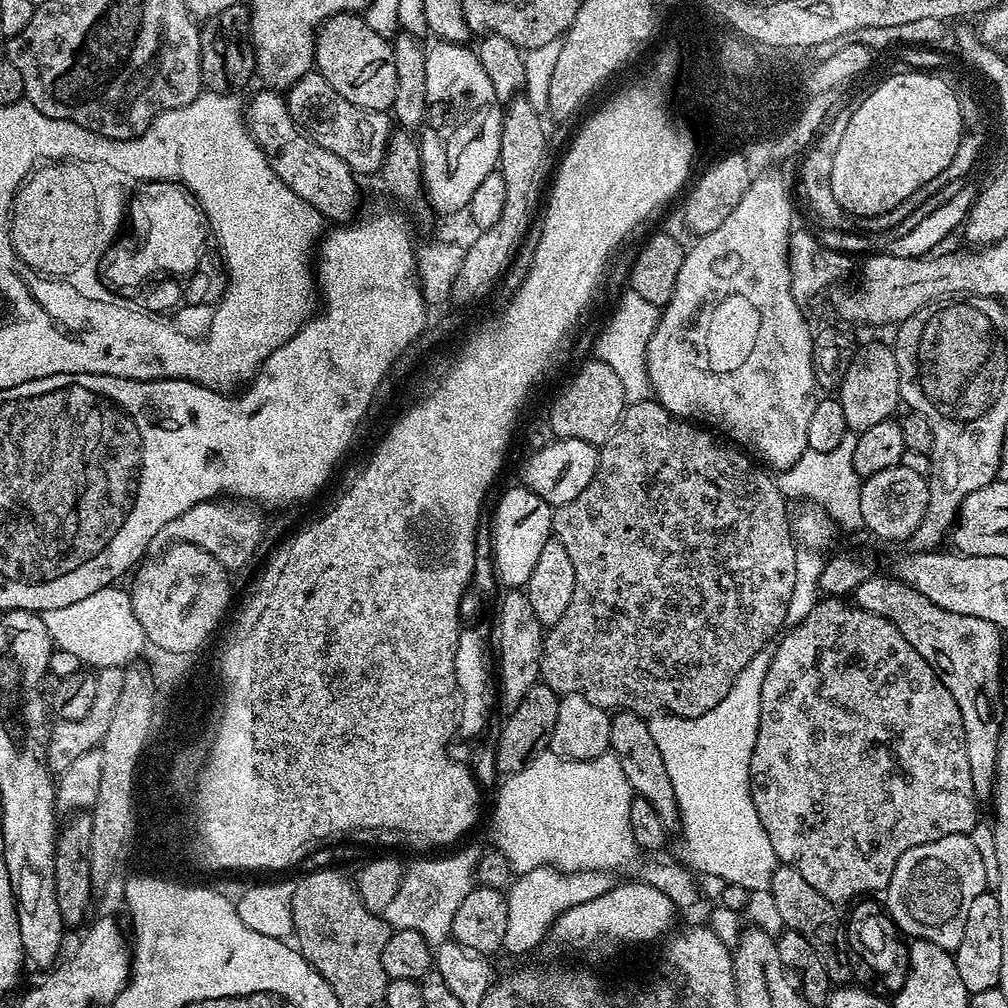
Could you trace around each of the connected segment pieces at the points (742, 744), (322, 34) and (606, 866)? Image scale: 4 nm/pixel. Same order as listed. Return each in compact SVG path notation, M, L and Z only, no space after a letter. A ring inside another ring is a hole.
M765 650L754 654L754 658L746 662L742 674L738 674L734 686L730 686L730 694L726 694L726 698L722 698L722 702L718 702L714 710L698 718L684 718L671 714L663 717L664 761L668 767L670 786L674 786L674 798L680 811L678 828L684 831L683 863L693 873L705 872L708 876L717 876L720 882L737 884L748 889L749 893L765 891L778 866L774 846L770 846L770 838L766 838L766 830L762 830L762 822L758 818L758 810L754 810L750 790L750 758L754 742L758 738L762 681L766 678L766 670L770 670L771 661L771 651Z
M340 12L336 16L331 16L328 20L320 25L316 33L316 59L314 61L315 71L322 74L322 78L326 78L326 82L330 82L330 86L334 86L334 90L338 90L338 94L342 94L342 98L346 98L346 102L354 102L354 106L362 106L366 110L378 110L379 112L388 112L394 102L394 89L398 83L398 77L394 71L394 54L392 53L392 46L390 40L382 37L381 34L376 34L370 27L363 15L354 12Z
M551 750L539 752L531 762L522 770L513 772L503 777L504 785L496 792L496 805L492 808L492 840L495 851L503 854L510 862L513 873L529 872L530 870L538 870L539 868L555 868L565 874L575 874L578 872L606 872L609 874L617 874L616 872L629 872L629 877L635 878L641 884L649 884L654 886L654 890L662 890L662 894L666 894L666 898L672 900L672 905L681 913L689 912L692 918L704 918L708 912L708 904L704 901L704 896L700 893L700 888L696 885L697 877L683 863L677 864L651 864L648 859L642 855L642 849L634 842L634 838L630 834L630 802L633 798L633 790L630 782L626 782L626 773L622 770L622 766L618 766L618 758L611 754L605 754L594 758L593 760L564 760L558 754L554 754Z

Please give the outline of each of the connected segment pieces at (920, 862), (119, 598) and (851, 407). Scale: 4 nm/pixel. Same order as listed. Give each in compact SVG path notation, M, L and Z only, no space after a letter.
M968 834L938 838L934 842L914 846L906 850L902 858L898 858L898 866L894 866L894 874L886 889L886 911L905 937L934 942L934 946L942 946L942 950L955 953L956 947L962 942L962 933L966 931L966 914L974 898L987 889L986 856L980 853L979 846L972 838Z
M117 585L99 588L73 605L40 613L53 645L80 660L85 667L99 670L106 666L127 667L142 650L147 640L141 622L134 614L131 593Z
M868 344L865 348L857 347L850 362L849 369L846 370L845 377L838 389L838 399L842 406L842 411L846 414L846 422L851 431L859 434L874 426L877 422L889 419L896 407L901 407L900 383L898 382L898 362L895 351L884 344Z

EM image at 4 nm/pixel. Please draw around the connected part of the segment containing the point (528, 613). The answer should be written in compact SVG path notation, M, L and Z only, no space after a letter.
M508 590L500 600L496 621L492 624L492 640L496 643L496 664L500 667L500 704L510 710L522 702L526 690L540 680L540 659L544 645L545 625L538 622L527 591Z

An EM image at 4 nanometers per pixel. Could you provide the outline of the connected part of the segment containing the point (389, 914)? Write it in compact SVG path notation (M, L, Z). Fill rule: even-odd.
M460 852L457 856L440 856L437 860L420 860L417 864L412 865L409 863L400 883L398 894L394 894L390 906L386 906L386 910L382 913L388 922L389 929L414 930L418 934L422 934L422 938L426 938L426 942L433 946L447 942L452 934L454 913L458 911L458 906L462 906L462 898L466 898L466 894L470 894L470 890L474 886L477 859L477 853Z

